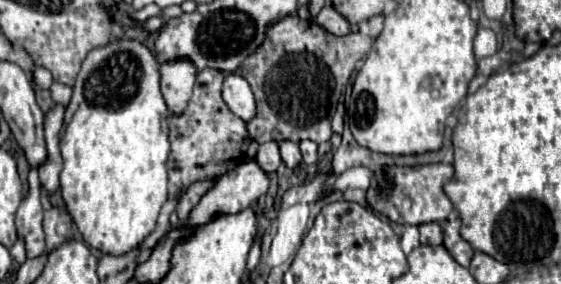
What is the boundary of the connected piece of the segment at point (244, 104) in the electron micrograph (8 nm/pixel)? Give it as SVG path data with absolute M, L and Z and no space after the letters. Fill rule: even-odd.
M226 75L224 87L222 87L222 97L230 111L240 117L244 123L254 119L256 115L256 101L252 95L252 89L248 81L242 75Z

